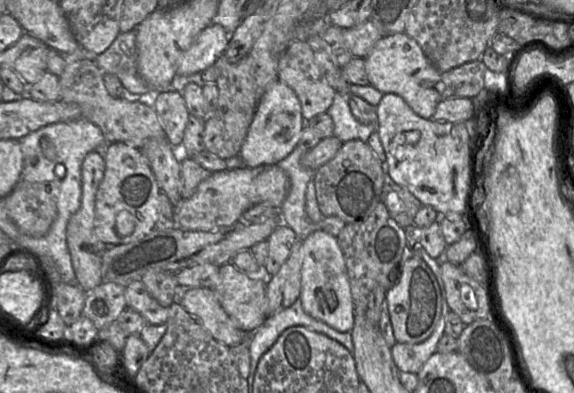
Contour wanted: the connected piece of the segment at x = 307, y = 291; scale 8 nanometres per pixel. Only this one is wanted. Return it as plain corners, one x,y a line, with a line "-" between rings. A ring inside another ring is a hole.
316,229
301,241
301,293
304,311
339,332
351,332
355,307
346,263
337,237

